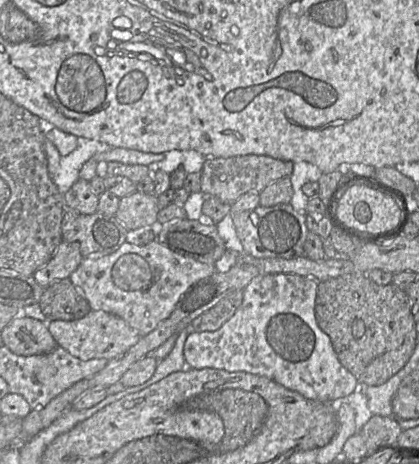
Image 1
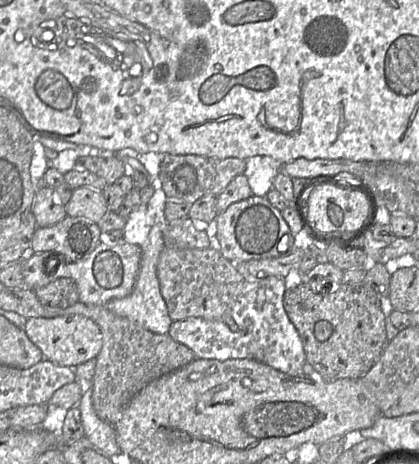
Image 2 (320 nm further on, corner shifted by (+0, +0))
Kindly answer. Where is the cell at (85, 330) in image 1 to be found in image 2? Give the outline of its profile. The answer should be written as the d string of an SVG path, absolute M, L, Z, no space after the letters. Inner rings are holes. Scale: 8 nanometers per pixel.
M81 315L29 318L24 331L27 337L41 350L46 360L70 368L75 368L96 358L103 345L103 335L99 326L91 319Z

